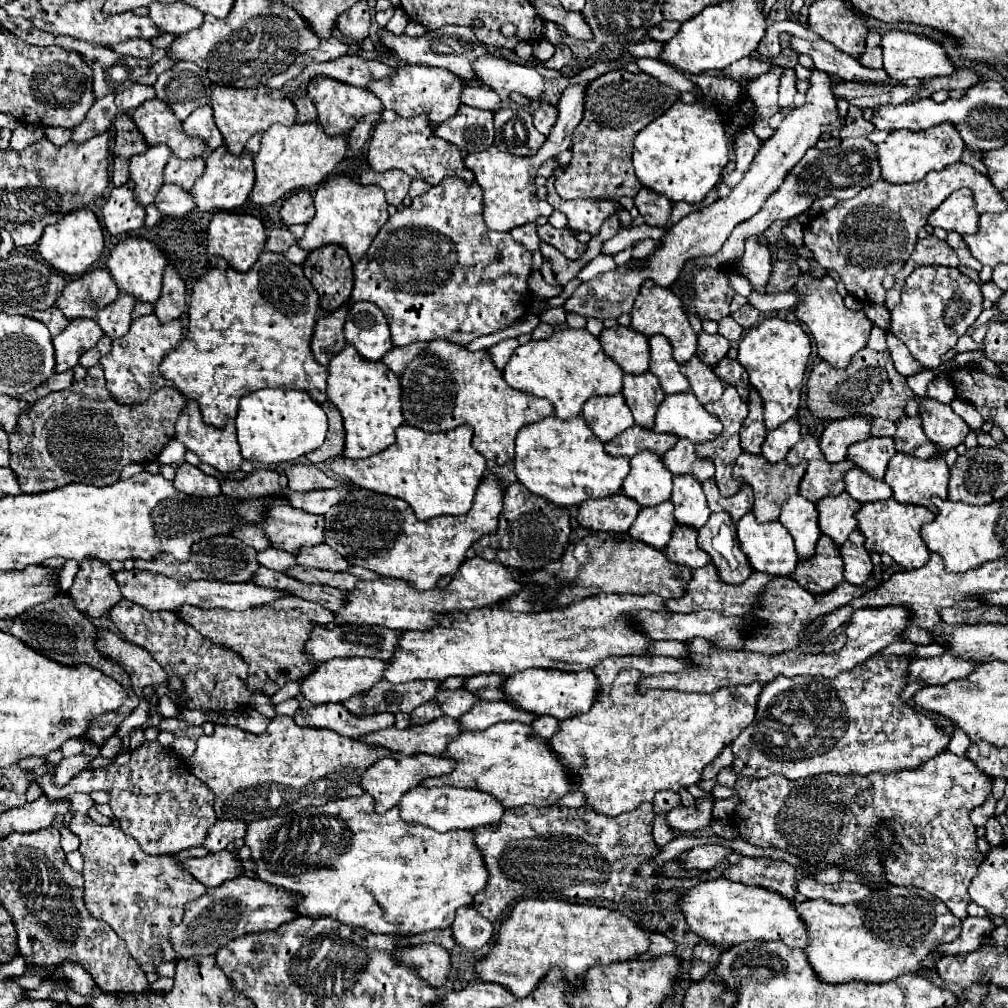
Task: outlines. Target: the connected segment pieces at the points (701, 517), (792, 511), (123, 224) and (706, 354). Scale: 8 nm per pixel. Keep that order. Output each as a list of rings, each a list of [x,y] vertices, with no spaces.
[[[679,475],[673,479],[671,503],[675,505],[673,515],[679,525],[701,529],[711,515],[701,483],[691,475]]]
[[[791,495],[781,509],[779,521],[787,527],[787,531],[793,537],[799,561],[813,557],[815,543],[821,537],[815,503],[803,499],[801,495]]]
[[[127,181],[121,187],[115,187],[101,209],[101,219],[113,237],[129,235],[131,231],[143,227],[145,209],[133,199],[133,183]]]
[[[705,331],[699,333],[699,345],[697,345],[697,357],[707,363],[709,367],[715,367],[729,351],[729,341],[721,335],[709,335]]]

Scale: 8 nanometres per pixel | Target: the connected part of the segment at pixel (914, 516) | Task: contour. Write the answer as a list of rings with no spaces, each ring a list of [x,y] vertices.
[[[895,499],[887,501],[875,501],[861,505],[861,509],[855,513],[857,529],[865,535],[865,549],[875,553],[887,553],[893,557],[897,565],[903,569],[919,569],[929,561],[929,551],[923,545],[923,539],[919,535],[919,529],[925,523],[931,523],[935,515],[919,505],[901,505]]]

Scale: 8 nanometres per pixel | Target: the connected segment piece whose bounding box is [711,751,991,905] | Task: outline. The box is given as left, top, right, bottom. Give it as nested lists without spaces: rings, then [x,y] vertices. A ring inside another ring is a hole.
[[[951,751],[939,753],[923,767],[911,771],[897,771],[895,775],[815,775],[815,779],[799,779],[791,783],[783,775],[769,775],[767,779],[737,779],[735,787],[715,785],[711,795],[715,799],[737,797],[739,805],[733,811],[741,839],[759,847],[777,847],[809,863],[843,865],[847,859],[877,855],[891,885],[913,885],[929,891],[947,903],[969,903],[967,887],[981,865],[977,851],[975,825],[969,819],[973,807],[979,807],[991,793],[991,779],[983,775],[975,763],[957,757]],[[889,827],[893,843],[883,847],[879,829]]]

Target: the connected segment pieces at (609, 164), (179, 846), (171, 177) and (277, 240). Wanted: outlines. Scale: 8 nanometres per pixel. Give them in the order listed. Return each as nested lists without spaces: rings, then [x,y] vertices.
[[[609,71],[587,87],[587,103],[585,115],[575,127],[573,143],[571,143],[571,161],[565,167],[563,175],[555,179],[555,191],[561,199],[619,199],[619,197],[635,197],[639,193],[641,183],[635,179],[631,153],[633,153],[633,137],[649,125],[653,119],[663,115],[675,101],[679,101],[679,91],[667,87],[659,79],[647,73],[629,73],[629,71]]]
[[[145,741],[141,747],[137,747],[131,753],[131,759],[127,765],[107,765],[101,769],[87,769],[81,771],[77,777],[73,777],[67,785],[57,788],[51,783],[51,774],[49,771],[36,779],[36,783],[46,790],[46,794],[52,799],[63,799],[74,793],[91,793],[93,791],[107,791],[109,793],[109,805],[113,809],[115,819],[119,821],[119,829],[125,835],[131,835],[139,847],[149,853],[149,855],[171,855],[179,853],[189,847],[199,847],[205,841],[205,835],[209,827],[217,821],[215,809],[213,809],[213,799],[215,795],[211,793],[209,787],[205,787],[195,775],[189,773],[187,765],[179,761],[177,757],[169,757],[169,747],[163,747],[159,741]]]
[[[169,157],[167,167],[165,167],[165,171],[163,171],[163,177],[165,177],[165,183],[175,183],[175,185],[183,187],[185,191],[189,191],[189,189],[193,187],[195,179],[197,179],[203,171],[205,171],[205,159],[203,159],[203,157],[189,159],[189,161]]]
[[[273,229],[269,231],[269,237],[267,237],[267,249],[273,251],[273,253],[285,253],[291,245],[297,243],[297,237],[287,229]]]

